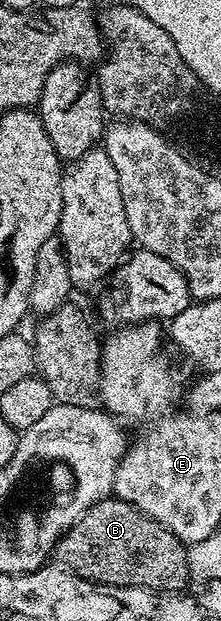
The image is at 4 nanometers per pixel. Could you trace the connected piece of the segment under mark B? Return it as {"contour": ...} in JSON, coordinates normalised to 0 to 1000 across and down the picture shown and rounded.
{"contour":[[[516,800],[407,816],[267,866],[240,894],[335,926],[412,939],[489,939],[502,945],[656,945],[670,952],[810,955],[864,932],[837,876],[765,858],[747,845]]]}

